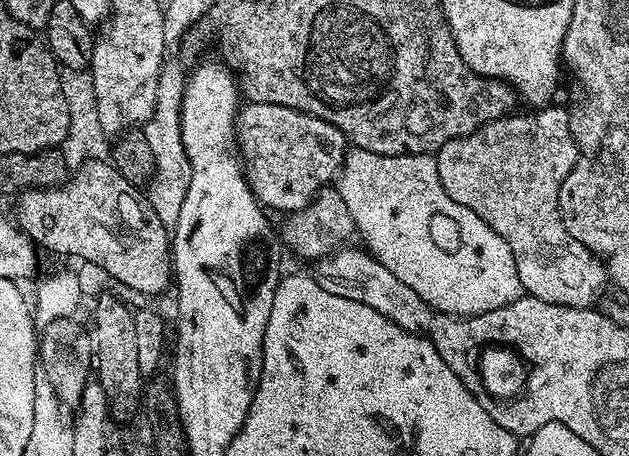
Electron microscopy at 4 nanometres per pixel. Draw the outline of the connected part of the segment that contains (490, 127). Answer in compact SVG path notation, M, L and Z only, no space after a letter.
M552 103L528 112L532 113L502 116L478 126L465 137L450 139L450 143L434 154L438 179L442 179L442 187L454 203L470 207L478 219L494 227L494 231L506 239L514 255L514 267L518 267L518 279L527 296L555 305L586 309L595 302L592 300L599 295L600 288L606 285L606 270L604 262L587 247L579 245L560 222L560 188L566 175L570 175L576 166L577 158L574 137L570 135L568 109L559 109L556 103Z

